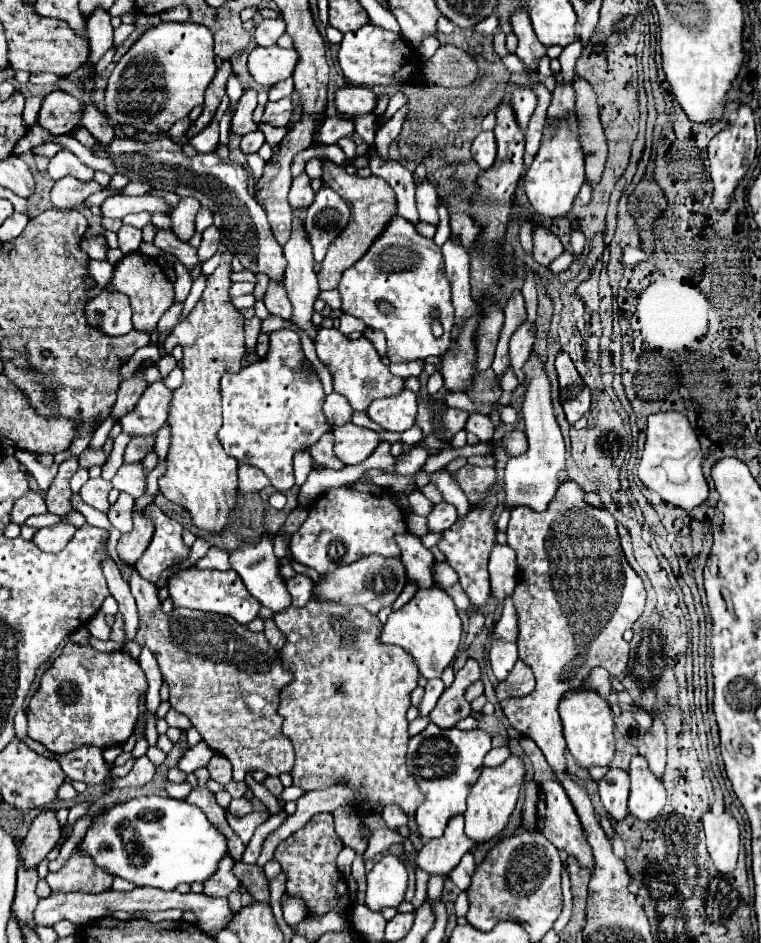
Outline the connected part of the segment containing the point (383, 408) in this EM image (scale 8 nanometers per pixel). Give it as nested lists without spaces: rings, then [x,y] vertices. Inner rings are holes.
[[[405,389],[397,397],[377,399],[377,403],[371,403],[367,413],[383,429],[403,433],[403,431],[407,431],[407,429],[411,429],[415,425],[417,397],[415,397],[413,391]]]

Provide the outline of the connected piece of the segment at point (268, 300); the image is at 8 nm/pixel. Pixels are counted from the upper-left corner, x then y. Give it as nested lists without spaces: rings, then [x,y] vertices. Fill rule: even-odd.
[[[269,281],[267,285],[267,291],[265,291],[265,307],[271,315],[277,315],[281,319],[289,319],[291,317],[291,303],[287,299],[287,293],[283,289],[283,285],[275,283],[275,281]]]

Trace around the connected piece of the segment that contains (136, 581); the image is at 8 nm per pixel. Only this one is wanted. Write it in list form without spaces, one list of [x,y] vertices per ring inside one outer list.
[[[131,567],[129,587],[137,601],[141,619],[137,643],[147,645],[153,651],[163,681],[169,687],[171,707],[187,715],[193,727],[199,731],[201,739],[213,751],[231,761],[233,781],[244,781],[249,771],[265,771],[267,775],[291,773],[295,763],[295,751],[291,741],[281,731],[283,719],[279,717],[277,707],[283,687],[293,681],[293,673],[283,667],[279,651],[269,645],[263,633],[253,633],[247,629],[247,625],[241,625],[227,615],[213,615],[193,609],[183,609],[183,617],[175,617],[177,611],[171,611],[169,615],[163,613],[155,585],[147,585],[147,579],[141,579],[135,567]]]

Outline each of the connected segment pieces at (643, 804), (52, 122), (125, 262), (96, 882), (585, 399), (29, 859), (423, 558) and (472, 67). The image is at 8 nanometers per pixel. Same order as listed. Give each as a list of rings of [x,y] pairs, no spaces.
[[[637,755],[631,759],[631,795],[629,795],[629,813],[641,821],[651,821],[659,815],[665,805],[665,787],[649,767],[645,757]]]
[[[51,91],[39,111],[37,123],[51,135],[71,135],[83,117],[83,105],[65,91]]]
[[[131,253],[125,255],[117,265],[111,283],[107,285],[111,289],[117,289],[125,293],[131,299],[133,307],[133,327],[137,331],[151,333],[157,327],[157,321],[163,317],[163,313],[173,305],[173,285],[167,281],[163,269],[153,257],[147,257],[143,253]]]
[[[75,849],[65,865],[57,873],[47,875],[47,883],[55,893],[69,893],[69,891],[83,891],[83,893],[101,893],[111,891],[113,875],[101,871],[93,863],[93,857],[79,853]]]
[[[559,353],[555,359],[557,379],[559,379],[559,401],[563,405],[567,421],[573,425],[579,421],[591,407],[591,391],[577,373],[571,357],[567,353]]]
[[[41,811],[33,819],[19,847],[19,859],[23,861],[25,869],[37,869],[39,863],[47,857],[47,853],[57,845],[59,837],[61,837],[61,827],[55,811]]]
[[[409,529],[397,533],[397,545],[401,547],[401,559],[407,569],[409,581],[415,581],[419,587],[431,587],[431,563],[433,553],[423,547],[421,539],[413,535]]]
[[[447,43],[441,45],[423,65],[423,73],[429,83],[443,87],[465,87],[477,79],[479,67],[467,51]]]

